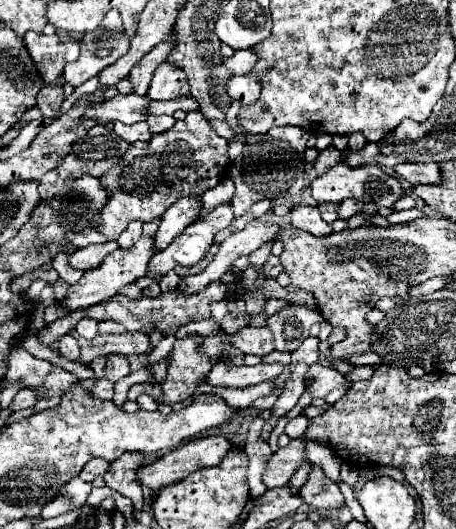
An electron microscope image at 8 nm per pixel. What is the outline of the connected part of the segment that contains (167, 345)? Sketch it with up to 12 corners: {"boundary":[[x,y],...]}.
{"boundary":[[175,334],[163,336],[149,354],[149,364],[167,358],[173,350]]}

